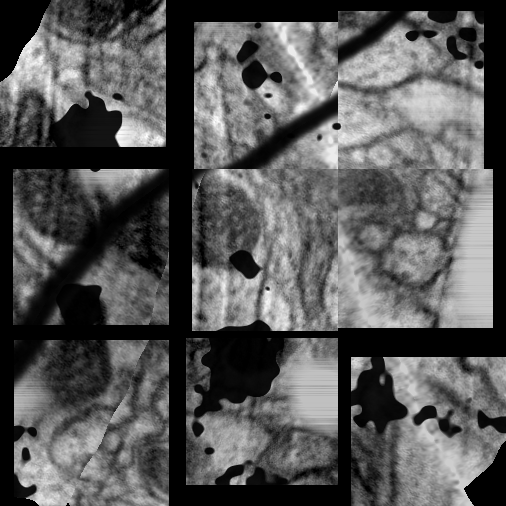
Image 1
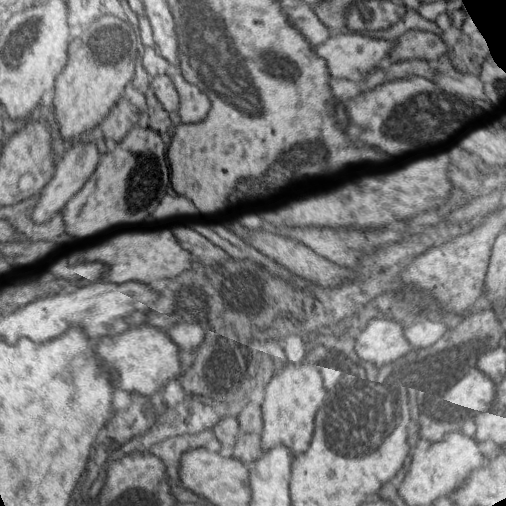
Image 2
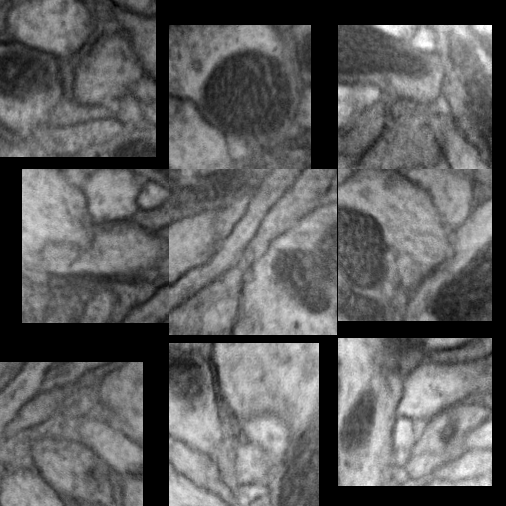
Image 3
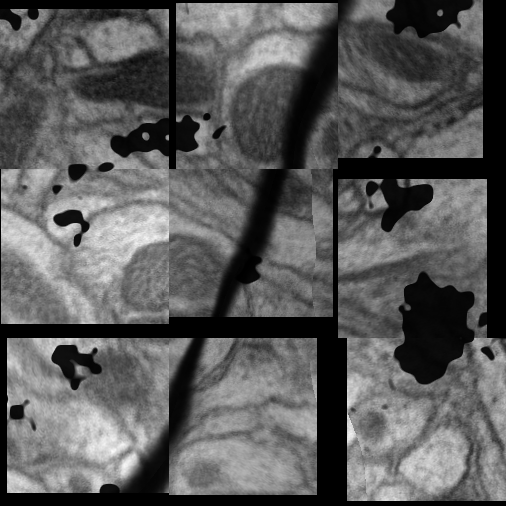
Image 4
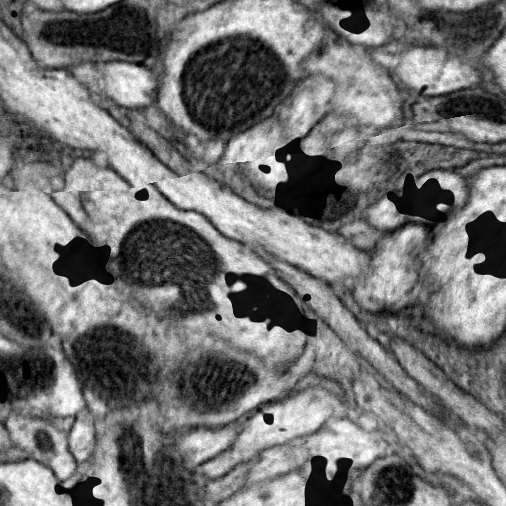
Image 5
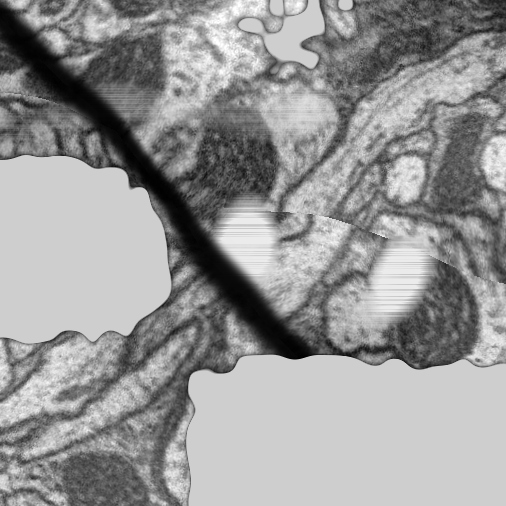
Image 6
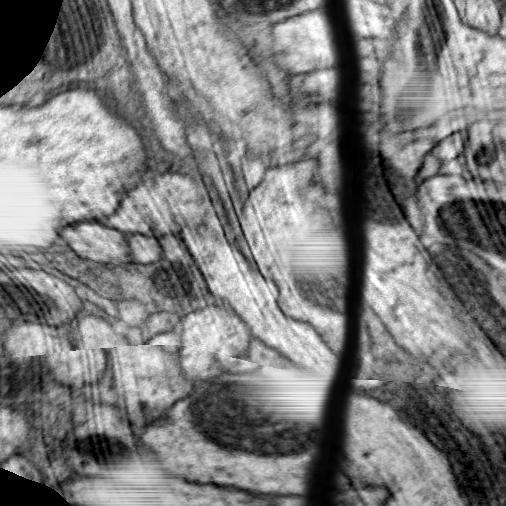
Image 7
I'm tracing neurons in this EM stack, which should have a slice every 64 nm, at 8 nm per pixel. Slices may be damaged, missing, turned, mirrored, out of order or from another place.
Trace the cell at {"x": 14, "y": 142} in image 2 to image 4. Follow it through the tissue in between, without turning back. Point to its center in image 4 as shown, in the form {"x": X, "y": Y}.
{"x": 383, "y": 426}

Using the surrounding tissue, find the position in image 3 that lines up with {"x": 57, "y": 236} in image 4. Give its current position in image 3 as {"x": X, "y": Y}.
{"x": 455, "y": 222}

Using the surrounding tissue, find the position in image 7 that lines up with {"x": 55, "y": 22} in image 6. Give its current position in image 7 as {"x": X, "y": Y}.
{"x": 464, "y": 157}

